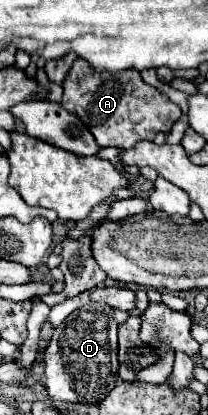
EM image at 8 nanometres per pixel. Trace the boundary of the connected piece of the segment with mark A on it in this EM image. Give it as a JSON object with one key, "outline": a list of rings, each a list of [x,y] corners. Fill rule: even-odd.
{"outline":[[[75,59],[63,83],[63,107],[75,113],[93,133],[99,147],[129,149],[141,139],[155,139],[159,131],[171,131],[173,123],[181,117],[181,109],[171,103],[155,87],[147,85],[139,71],[99,73],[85,59]]]}

